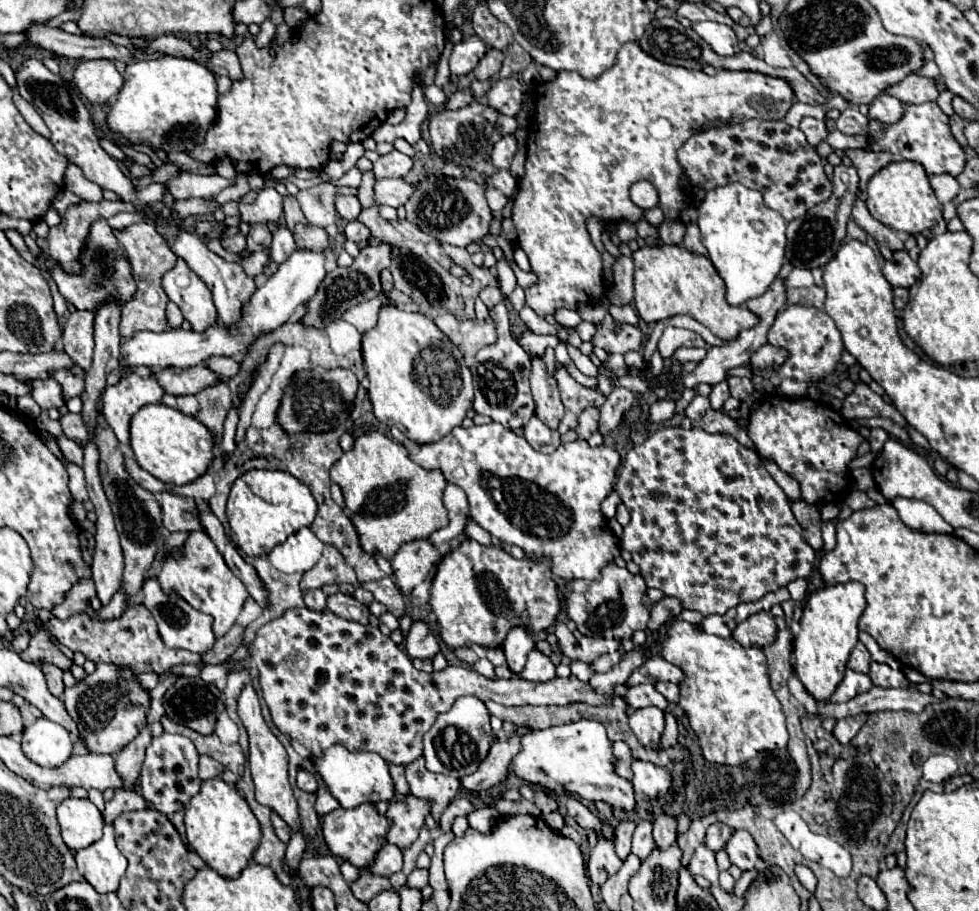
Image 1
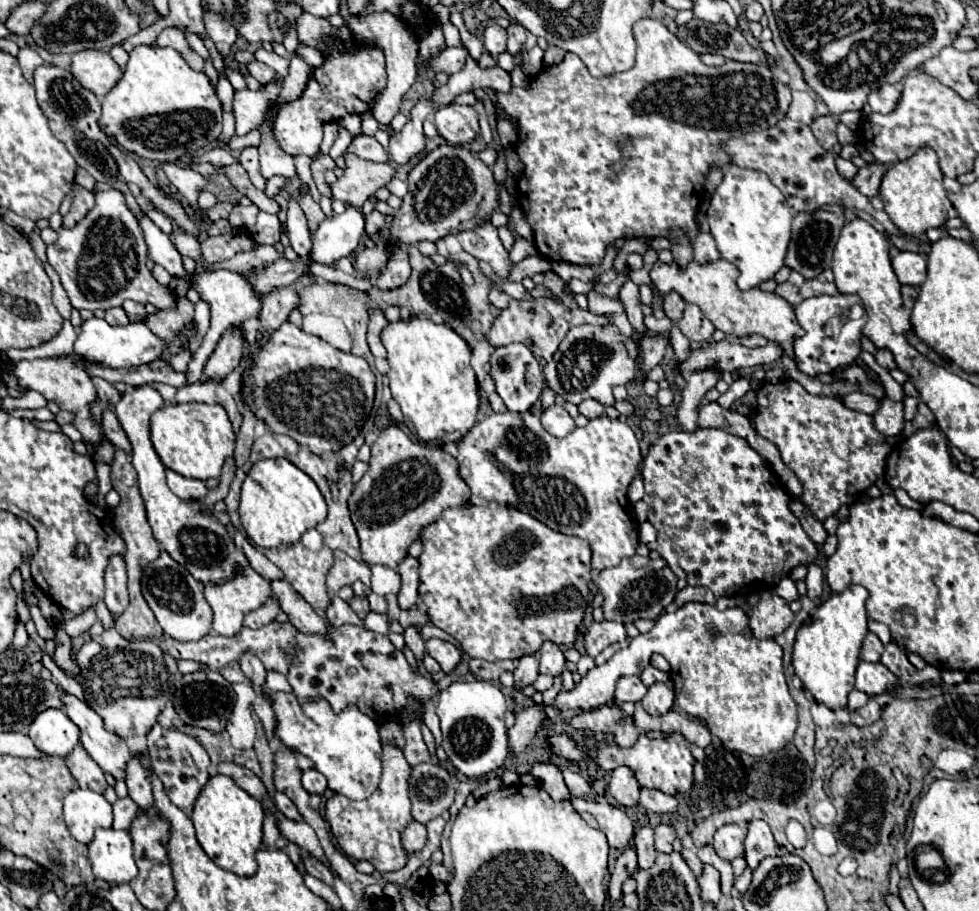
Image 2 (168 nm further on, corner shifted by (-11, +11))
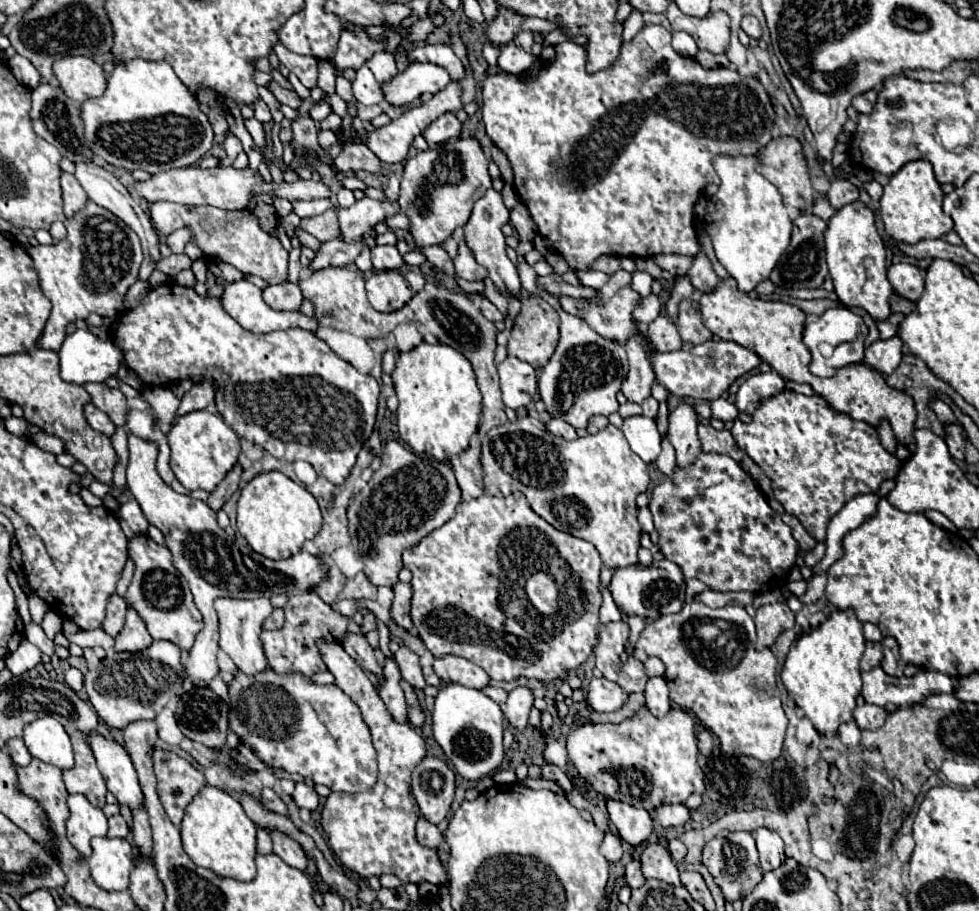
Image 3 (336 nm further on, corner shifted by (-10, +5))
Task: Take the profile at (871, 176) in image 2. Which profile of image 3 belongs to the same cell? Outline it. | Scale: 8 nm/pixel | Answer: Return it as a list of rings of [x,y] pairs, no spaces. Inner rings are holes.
[[[835,178],[835,180],[831,182],[831,188],[829,188],[829,192],[827,192],[827,198],[829,198],[831,206],[839,210],[839,208],[843,208],[843,206],[853,204],[855,200],[859,200],[859,190],[857,190],[857,186],[851,184],[849,180],[845,180],[845,178]]]

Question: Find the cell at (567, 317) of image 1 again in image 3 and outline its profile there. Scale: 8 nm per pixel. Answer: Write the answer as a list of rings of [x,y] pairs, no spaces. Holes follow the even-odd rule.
[[[577,270],[575,274],[577,274],[581,286],[589,286],[589,288],[595,288],[595,290],[603,288],[605,282],[609,280],[609,276],[605,272],[597,272],[597,270],[585,270],[585,272]]]

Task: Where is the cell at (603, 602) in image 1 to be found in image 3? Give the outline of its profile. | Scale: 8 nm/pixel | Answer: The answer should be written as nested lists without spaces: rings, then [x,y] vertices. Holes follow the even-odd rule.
[[[663,560],[663,566],[635,564],[635,566],[617,570],[613,574],[609,590],[611,590],[611,596],[617,604],[617,608],[625,616],[641,616],[647,620],[655,620],[659,616],[679,612],[685,604],[685,578],[683,578],[679,566],[675,566],[669,560]]]

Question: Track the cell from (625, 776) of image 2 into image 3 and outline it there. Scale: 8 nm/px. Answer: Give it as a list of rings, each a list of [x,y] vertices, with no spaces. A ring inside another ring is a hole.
[[[607,800],[607,810],[611,822],[617,826],[617,832],[625,842],[639,846],[649,838],[653,830],[653,820],[649,818],[647,810],[629,806],[619,800]]]

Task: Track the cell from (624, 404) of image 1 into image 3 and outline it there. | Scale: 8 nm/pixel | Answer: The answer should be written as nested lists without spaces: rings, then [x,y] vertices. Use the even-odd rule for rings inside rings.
[[[663,314],[647,326],[647,340],[651,342],[653,352],[673,352],[673,350],[681,350],[683,346],[683,340],[679,338],[673,320]]]

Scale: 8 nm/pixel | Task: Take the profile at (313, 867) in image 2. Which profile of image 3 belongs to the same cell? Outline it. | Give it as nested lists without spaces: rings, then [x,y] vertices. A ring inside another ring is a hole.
[[[271,830],[269,834],[271,834],[271,838],[273,838],[273,852],[275,852],[279,858],[283,858],[289,866],[293,866],[293,868],[305,872],[305,870],[307,870],[307,856],[305,856],[305,852],[301,850],[301,846],[299,846],[295,840],[291,840],[291,838],[287,838],[285,834],[279,834],[279,832],[275,832],[275,830]]]

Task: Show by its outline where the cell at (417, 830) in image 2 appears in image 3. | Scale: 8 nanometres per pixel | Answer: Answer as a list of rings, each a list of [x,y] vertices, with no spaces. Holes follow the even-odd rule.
[[[421,816],[419,822],[417,822],[417,842],[421,846],[425,846],[425,848],[437,848],[443,842],[443,834],[441,834],[441,830],[435,824],[427,822]]]

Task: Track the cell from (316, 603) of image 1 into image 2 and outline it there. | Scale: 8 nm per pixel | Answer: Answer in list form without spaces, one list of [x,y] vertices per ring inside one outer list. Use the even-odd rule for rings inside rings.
[[[332,598],[330,606],[326,608],[326,620],[330,626],[340,626],[340,624],[352,624],[352,626],[364,626],[364,622],[352,612],[352,608],[342,600],[342,598]]]

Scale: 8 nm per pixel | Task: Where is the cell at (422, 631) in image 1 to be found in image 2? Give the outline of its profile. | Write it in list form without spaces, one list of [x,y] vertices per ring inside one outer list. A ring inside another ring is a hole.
[[[432,638],[426,642],[426,652],[442,666],[442,670],[446,674],[454,672],[456,666],[460,664],[462,660],[462,650],[456,648],[452,642],[444,642],[444,640],[438,640],[438,638]]]

